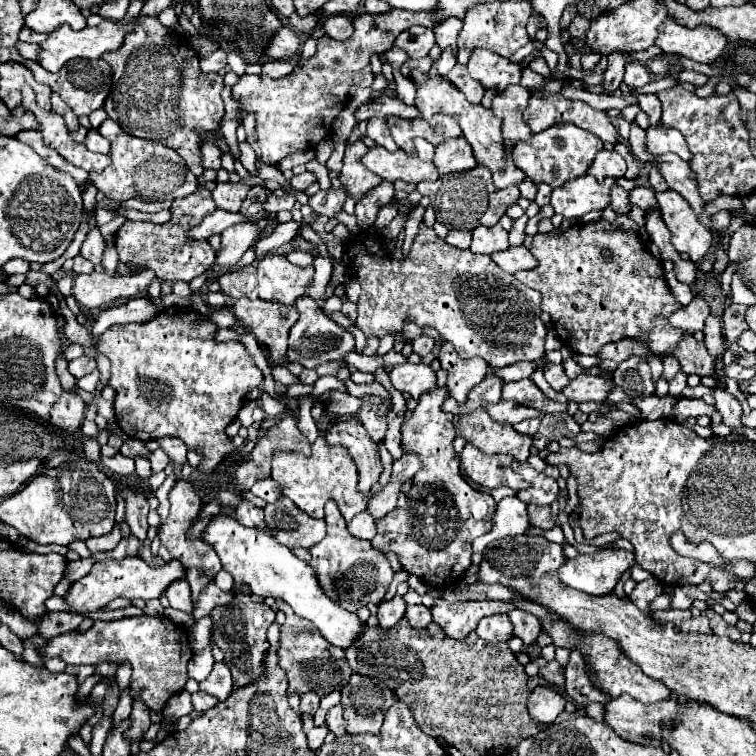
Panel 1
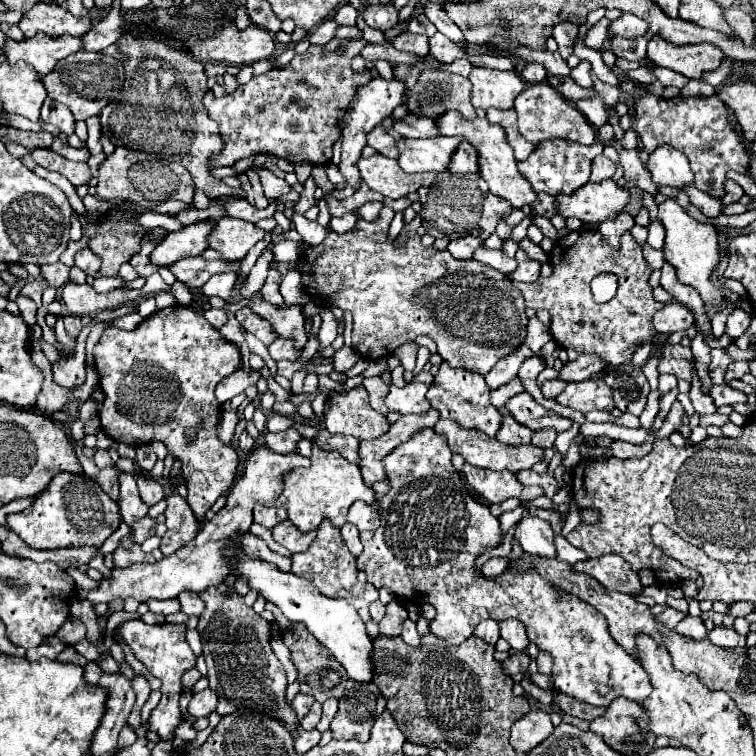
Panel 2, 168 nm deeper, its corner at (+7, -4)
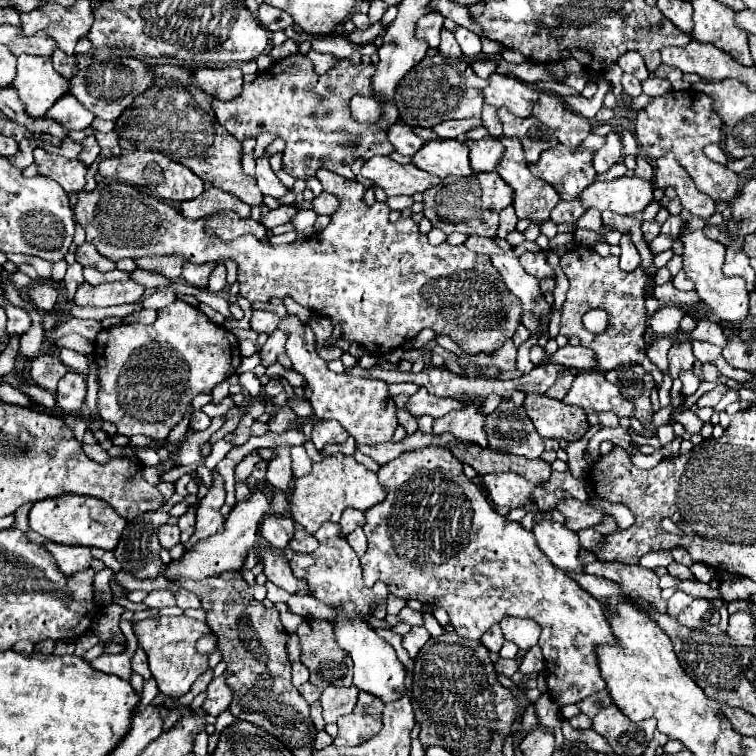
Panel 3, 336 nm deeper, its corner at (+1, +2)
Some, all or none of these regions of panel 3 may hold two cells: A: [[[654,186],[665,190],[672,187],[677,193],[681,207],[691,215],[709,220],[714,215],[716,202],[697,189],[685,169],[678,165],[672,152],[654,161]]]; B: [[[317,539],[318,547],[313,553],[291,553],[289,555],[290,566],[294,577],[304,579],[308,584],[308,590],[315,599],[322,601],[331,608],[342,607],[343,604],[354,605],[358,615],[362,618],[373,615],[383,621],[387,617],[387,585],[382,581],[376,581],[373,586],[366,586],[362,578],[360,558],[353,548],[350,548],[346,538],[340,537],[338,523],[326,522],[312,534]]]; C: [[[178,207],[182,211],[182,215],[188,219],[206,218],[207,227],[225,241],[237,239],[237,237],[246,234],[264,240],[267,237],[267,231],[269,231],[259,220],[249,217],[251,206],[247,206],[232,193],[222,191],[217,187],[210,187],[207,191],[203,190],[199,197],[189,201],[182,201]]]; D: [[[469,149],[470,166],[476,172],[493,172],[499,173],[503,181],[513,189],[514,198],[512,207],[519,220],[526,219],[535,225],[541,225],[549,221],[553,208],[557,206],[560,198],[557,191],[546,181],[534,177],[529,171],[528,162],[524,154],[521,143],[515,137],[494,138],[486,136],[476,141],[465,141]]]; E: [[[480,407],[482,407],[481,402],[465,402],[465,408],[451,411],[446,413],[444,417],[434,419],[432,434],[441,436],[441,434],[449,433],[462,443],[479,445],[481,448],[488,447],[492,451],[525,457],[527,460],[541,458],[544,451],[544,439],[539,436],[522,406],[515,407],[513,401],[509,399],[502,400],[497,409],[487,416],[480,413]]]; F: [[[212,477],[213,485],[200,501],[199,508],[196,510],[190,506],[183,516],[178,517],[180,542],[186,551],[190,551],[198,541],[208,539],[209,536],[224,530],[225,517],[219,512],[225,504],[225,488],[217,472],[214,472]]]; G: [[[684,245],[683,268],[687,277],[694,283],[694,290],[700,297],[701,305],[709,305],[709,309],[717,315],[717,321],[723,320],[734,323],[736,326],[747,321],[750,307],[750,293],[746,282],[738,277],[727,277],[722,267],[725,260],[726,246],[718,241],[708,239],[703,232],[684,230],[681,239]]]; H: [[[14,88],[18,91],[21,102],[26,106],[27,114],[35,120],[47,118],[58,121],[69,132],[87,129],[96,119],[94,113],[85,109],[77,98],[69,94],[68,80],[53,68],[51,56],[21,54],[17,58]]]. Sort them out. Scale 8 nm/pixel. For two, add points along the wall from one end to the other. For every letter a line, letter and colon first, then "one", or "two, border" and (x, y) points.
A: one
B: one
C: two, border (248, 217), (226, 209), (219, 213), (213, 213), (206, 218)
D: two, border (500, 138), (504, 150), (496, 164), (496, 170)
E: two, border (485, 416), (483, 430), (487, 435), (488, 446)
F: two, border (196, 510), (194, 530), (184, 543)
G: one
H: two, border (68, 94), (61, 96), (44, 115), (45, 117)

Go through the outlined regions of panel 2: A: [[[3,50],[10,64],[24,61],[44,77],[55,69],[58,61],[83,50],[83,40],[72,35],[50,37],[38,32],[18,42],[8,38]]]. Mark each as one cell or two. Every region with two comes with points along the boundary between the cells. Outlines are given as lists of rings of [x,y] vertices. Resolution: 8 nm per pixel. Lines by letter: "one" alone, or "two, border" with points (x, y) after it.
A: one

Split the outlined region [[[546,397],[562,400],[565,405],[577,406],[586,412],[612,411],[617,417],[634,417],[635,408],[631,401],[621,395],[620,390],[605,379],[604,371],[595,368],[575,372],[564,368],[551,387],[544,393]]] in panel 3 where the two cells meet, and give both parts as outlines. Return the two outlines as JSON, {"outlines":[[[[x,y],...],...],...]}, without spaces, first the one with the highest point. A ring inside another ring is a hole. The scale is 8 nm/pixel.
{"outlines":[[[[564,368],[544,395],[552,399],[563,400],[568,391],[571,390],[574,379],[575,371]]],[[[597,368],[575,372],[571,390],[562,401],[588,413],[612,411],[621,418],[633,418],[635,412],[633,403],[621,395],[616,385],[605,379],[604,371]]]]}

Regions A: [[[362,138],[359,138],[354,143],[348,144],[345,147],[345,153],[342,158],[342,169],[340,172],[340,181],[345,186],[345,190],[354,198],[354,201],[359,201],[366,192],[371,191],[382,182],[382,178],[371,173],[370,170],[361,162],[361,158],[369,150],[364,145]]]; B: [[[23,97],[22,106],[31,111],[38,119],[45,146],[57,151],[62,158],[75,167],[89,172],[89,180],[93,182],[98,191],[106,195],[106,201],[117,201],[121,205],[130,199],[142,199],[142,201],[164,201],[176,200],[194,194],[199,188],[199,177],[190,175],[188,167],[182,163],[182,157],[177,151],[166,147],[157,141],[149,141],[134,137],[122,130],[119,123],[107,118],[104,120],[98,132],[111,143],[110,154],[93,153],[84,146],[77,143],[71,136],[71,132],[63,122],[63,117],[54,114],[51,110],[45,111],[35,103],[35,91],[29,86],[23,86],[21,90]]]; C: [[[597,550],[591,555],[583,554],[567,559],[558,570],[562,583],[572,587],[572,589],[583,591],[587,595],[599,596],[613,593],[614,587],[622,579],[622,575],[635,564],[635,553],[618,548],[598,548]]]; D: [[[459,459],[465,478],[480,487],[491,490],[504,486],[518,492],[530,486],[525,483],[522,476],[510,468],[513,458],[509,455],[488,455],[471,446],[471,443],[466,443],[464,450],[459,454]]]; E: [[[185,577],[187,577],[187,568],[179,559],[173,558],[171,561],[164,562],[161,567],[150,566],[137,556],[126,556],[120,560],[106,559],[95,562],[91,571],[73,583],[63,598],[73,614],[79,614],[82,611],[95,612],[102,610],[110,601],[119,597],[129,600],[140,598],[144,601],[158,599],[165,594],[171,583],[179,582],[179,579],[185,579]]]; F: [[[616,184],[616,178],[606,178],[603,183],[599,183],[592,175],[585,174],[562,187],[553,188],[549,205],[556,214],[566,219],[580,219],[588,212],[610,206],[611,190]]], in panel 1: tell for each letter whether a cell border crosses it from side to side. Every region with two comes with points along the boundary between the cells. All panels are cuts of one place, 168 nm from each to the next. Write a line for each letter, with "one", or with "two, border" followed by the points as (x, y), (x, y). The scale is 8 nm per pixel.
A: one
B: two, border (109, 155), (110, 161), (105, 167), (99, 172), (93, 170), (89, 172)
C: one
D: one
E: one
F: one

